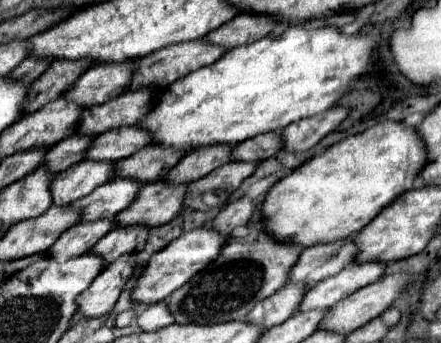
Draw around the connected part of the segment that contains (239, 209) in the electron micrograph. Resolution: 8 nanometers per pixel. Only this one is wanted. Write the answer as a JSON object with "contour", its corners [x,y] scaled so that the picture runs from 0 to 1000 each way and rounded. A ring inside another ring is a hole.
{"contour":[[[544,574],[540,586],[512,598],[494,633],[481,644],[481,662],[499,668],[499,679],[522,679],[531,662],[540,656],[558,656],[567,644],[567,633],[576,627],[576,609],[580,609],[580,592],[576,580],[567,574]]]}

